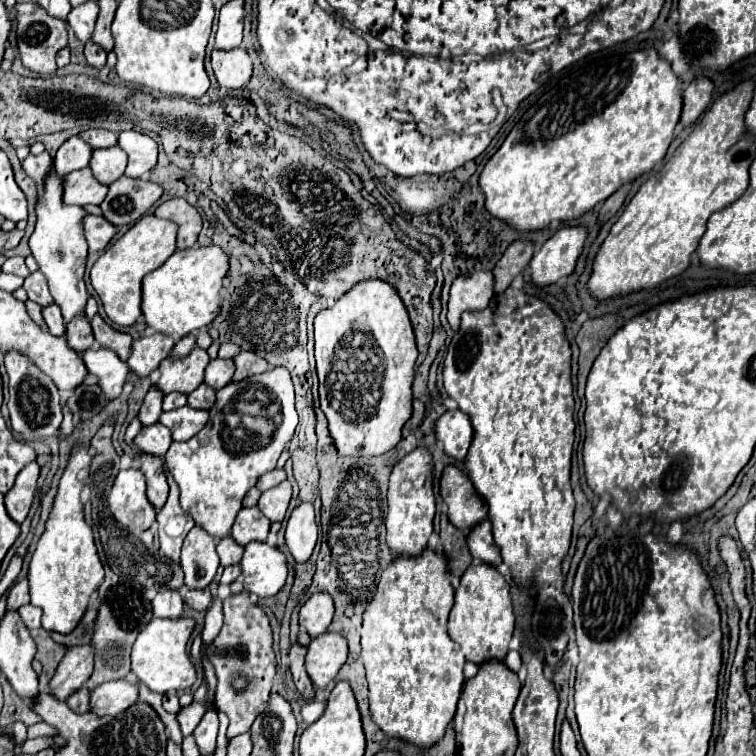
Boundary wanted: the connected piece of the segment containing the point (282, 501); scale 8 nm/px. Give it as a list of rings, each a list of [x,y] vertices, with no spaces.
[[[289,480],[265,490],[259,498],[257,508],[271,520],[271,522],[283,522],[287,506],[291,500],[291,484]]]

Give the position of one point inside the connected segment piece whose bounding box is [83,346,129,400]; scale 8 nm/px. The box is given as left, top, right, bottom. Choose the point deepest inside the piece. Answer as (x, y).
(112, 371)

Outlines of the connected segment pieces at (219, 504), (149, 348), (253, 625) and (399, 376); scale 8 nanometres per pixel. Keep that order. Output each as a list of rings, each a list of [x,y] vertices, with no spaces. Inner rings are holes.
[[[271,396],[271,398],[279,400],[281,412],[283,412],[283,422],[275,428],[271,442],[255,442],[253,434],[249,434],[245,428],[241,430],[241,426],[237,426],[231,430],[229,424],[225,422],[223,434],[225,436],[231,434],[231,438],[243,440],[243,452],[231,452],[223,444],[223,438],[221,438],[223,414],[217,408],[213,408],[207,428],[203,428],[199,434],[195,434],[189,442],[173,442],[165,454],[169,472],[173,474],[175,482],[179,484],[179,490],[181,490],[181,496],[179,496],[181,508],[193,516],[197,526],[201,526],[205,532],[209,532],[217,540],[221,540],[223,536],[227,536],[231,532],[231,526],[241,508],[243,496],[247,494],[247,490],[251,490],[257,484],[259,476],[263,476],[275,468],[281,450],[287,446],[287,442],[293,436],[293,430],[297,424],[295,396]]]
[[[155,332],[151,336],[141,336],[133,342],[133,350],[127,364],[139,378],[145,378],[153,370],[157,370],[157,366],[161,364],[163,358],[169,356],[173,346],[175,340],[161,332]]]
[[[247,592],[231,594],[223,600],[223,628],[215,642],[209,646],[207,654],[217,672],[217,706],[221,712],[229,716],[227,728],[228,742],[233,736],[247,732],[253,720],[265,712],[275,680],[275,654],[273,654],[273,636],[271,626],[265,612],[249,600]],[[231,674],[245,674],[249,678],[249,686],[245,692],[237,694],[231,690]]]
[[[361,280],[333,306],[315,318],[315,360],[319,374],[321,410],[329,420],[329,432],[341,456],[377,456],[391,450],[403,424],[411,418],[411,386],[415,376],[417,344],[413,326],[397,290],[385,280]]]

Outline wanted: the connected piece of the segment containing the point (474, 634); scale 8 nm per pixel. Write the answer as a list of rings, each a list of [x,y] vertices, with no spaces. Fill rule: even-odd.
[[[475,562],[467,568],[467,572],[461,576],[459,588],[455,590],[455,604],[447,626],[451,640],[461,646],[469,662],[481,666],[489,660],[505,660],[515,630],[515,614],[511,606],[509,584],[497,568],[483,562]]]

